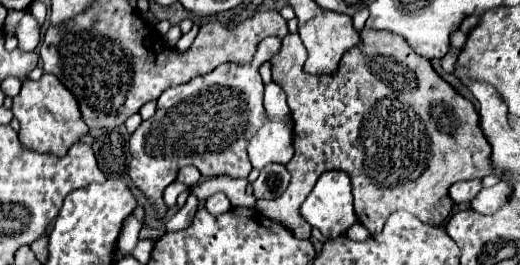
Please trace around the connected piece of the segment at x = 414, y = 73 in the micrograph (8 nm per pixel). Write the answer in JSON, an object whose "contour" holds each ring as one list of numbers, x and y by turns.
{"contour":[[364,27,360,31,360,39,362,43,344,53,338,71,332,75,312,77,302,73,304,45,298,33,286,35,280,51,270,59,272,81,286,93,294,119,294,157,286,163,292,179,280,197,270,201,262,199,256,209,264,217,286,225,296,237,310,239,312,227,302,219,300,205,310,195,318,177,332,169,350,175,358,221,372,235,380,233,386,219,400,209,416,215,428,225,442,225,454,209,454,201,448,195,450,185,464,179,494,175,494,169,490,169,490,143,482,133,480,115,476,113,472,101,458,95,432,69,430,61,418,57,400,35]]}

